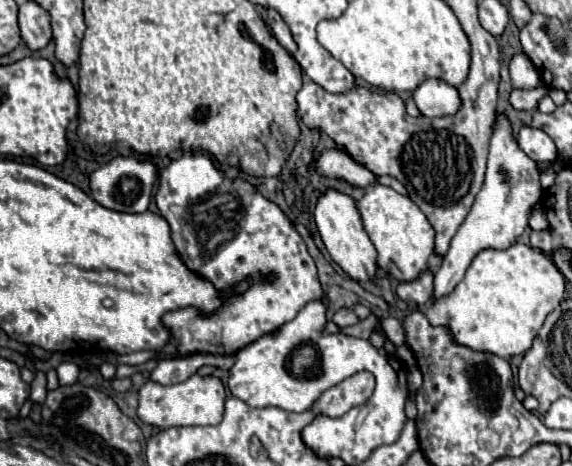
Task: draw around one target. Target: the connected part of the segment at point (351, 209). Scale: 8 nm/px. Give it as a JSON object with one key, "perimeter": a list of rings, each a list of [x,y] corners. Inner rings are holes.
{"perimeter":[[[329,189],[319,201],[317,201],[317,207],[315,207],[315,223],[317,223],[317,229],[321,233],[321,239],[331,255],[331,259],[355,281],[371,281],[377,273],[377,251],[371,243],[371,239],[367,237],[363,225],[361,225],[361,217],[359,217],[359,211],[357,211],[357,205],[351,197],[347,195],[341,195],[333,189]]]}

